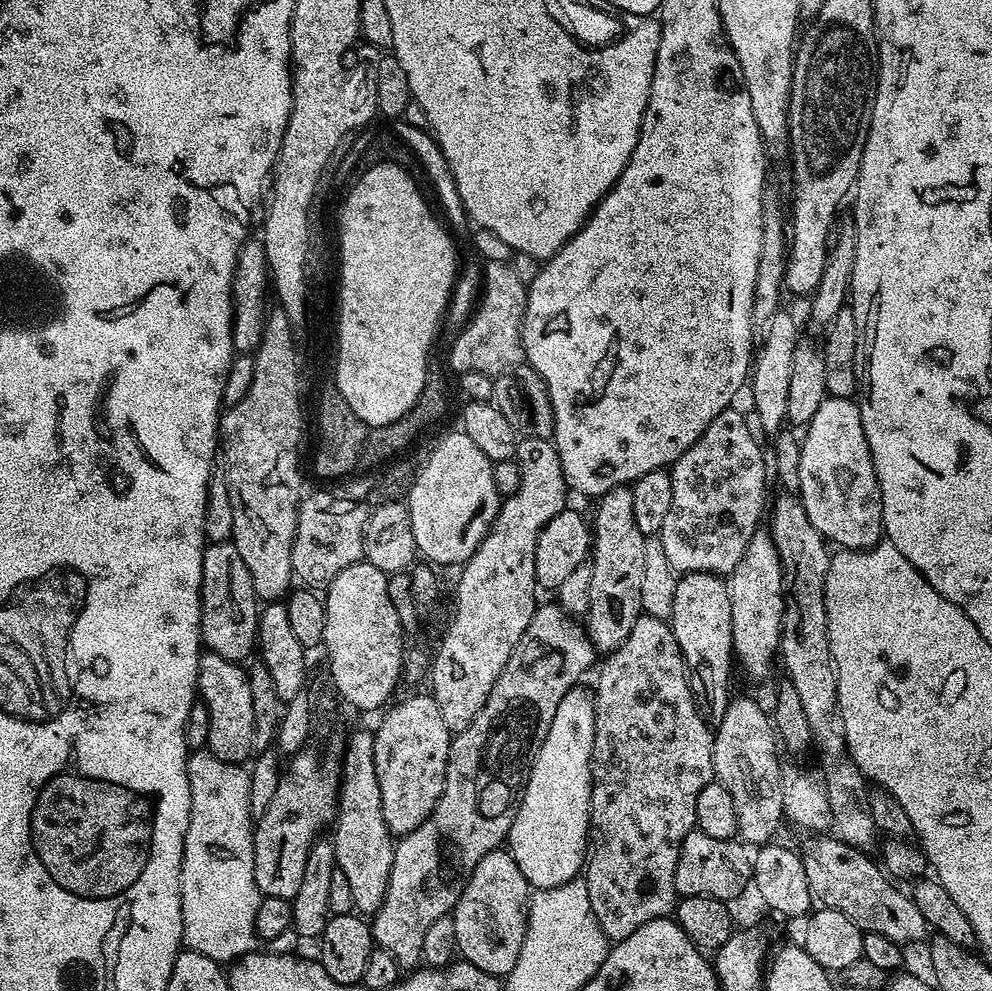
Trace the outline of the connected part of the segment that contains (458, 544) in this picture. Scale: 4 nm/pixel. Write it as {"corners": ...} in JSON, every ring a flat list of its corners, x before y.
{"corners":[[456,430,449,436,444,436,432,448,432,453,428,456,428,461,423,465,419,465,416,473,416,483,412,485,406,497,408,513,410,514,410,522,414,526,414,542,416,543,416,551,425,561,431,562,433,565,440,564,456,564,455,566,463,566,473,554,478,550,478,546,486,538,486,534,492,529,494,518,498,514,502,503,502,497,498,494,498,490,494,486,494,470,492,469,493,461,486,458,486,454,482,454,482,450,478,450,478,446,474,446,474,442,470,442,470,438,462,430]]}

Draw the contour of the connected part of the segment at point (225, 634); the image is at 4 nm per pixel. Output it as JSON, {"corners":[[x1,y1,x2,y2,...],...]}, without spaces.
{"corners":[[208,544,202,558,202,586,200,587,200,638,203,647,227,660,244,662,257,647,256,621,258,597,250,570,242,562,236,545]]}

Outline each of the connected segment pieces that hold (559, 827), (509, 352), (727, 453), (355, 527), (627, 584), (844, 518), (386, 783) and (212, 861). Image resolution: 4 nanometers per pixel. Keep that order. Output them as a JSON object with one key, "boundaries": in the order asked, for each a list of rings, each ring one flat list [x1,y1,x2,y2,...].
{"boundaries":[[[577,686,568,691,558,702,558,710,554,710,554,722,550,722,550,730,538,750,535,760,532,761,532,768,528,771,528,779,522,789,522,795,518,801,516,817,508,831,506,841,507,851,511,852,514,862,518,862,518,870,526,878,526,882,533,889,553,888,562,886,566,882,577,879,581,875,582,869,586,864,586,857,590,851,590,813,592,810,592,747,594,746,594,700,584,686]],[[487,261,483,265,483,285,475,311,468,317,468,321,459,329,456,341,448,352,447,367,453,368,456,374,462,372,477,372,490,377,508,374,524,360,524,347,520,341,520,327,524,321,524,311,528,301,528,289,517,277,511,263]],[[731,407,718,414,718,418,706,426,698,442,671,465,674,498,670,498,670,510,666,513,666,522,662,522,658,539,662,542,662,550,666,550,666,562,670,562,677,574,731,574,734,566,742,562,750,538,754,538,761,527,766,512,766,452,761,444,750,438,744,412,736,411]],[[316,492,301,499,292,547,292,574,297,581,324,590,334,578,338,578,338,574,342,574,342,570,346,570,346,566,364,560,364,527,369,509,361,504,356,500,331,496,328,492]],[[631,487,615,488,595,501,596,517,591,517,592,550,590,602,586,631,597,653,611,654,624,645,634,622,642,614,642,581,646,571,646,537,634,522,634,494]],[[825,397,822,405,818,408,814,418,806,426,805,436,802,436,800,453,802,459,799,462,799,488,800,500,803,502,803,508,806,510,807,518,824,538,831,543,838,544,837,547,847,551,864,551,880,543,883,539,884,519,882,518,881,488,878,486,877,475,874,474,873,458,870,454,869,442,866,440,864,428,862,428,862,418,859,405,851,398,833,398]],[[430,694,408,696,401,704,395,704,383,713,380,725,374,728,374,770,378,774,378,790,382,790,382,818,386,818,386,826,393,837,399,838,422,826,434,810,442,794,453,733,448,731,442,710,438,710,438,702]],[[196,750,188,758,190,778,190,826,184,839,180,871,182,894,183,947,189,952,206,954,217,962,235,962,257,947,254,917,258,915,261,890,254,878,254,817,250,806,252,777,247,767,222,762,207,750]]]}

